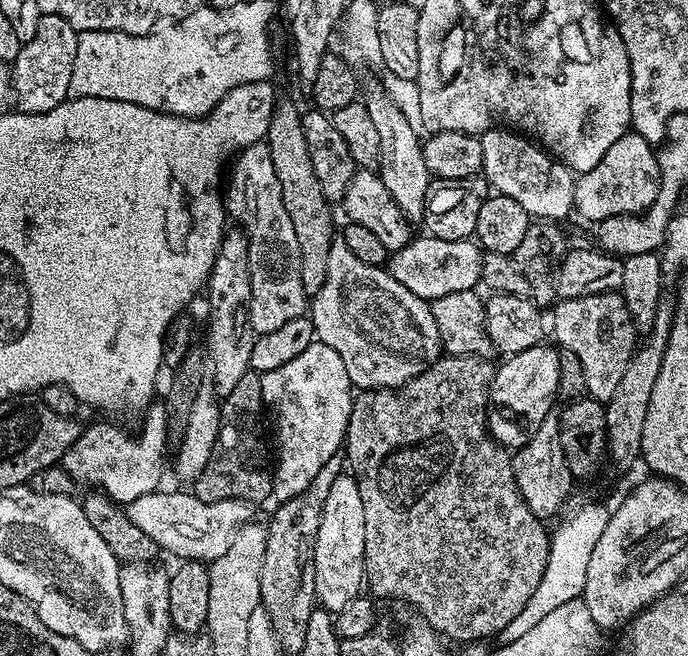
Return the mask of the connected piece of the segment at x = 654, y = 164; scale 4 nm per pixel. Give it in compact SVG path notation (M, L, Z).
M635 130L624 133L594 166L594 170L579 173L574 180L575 215L584 220L612 222L622 216L639 214L658 198L660 189L660 158L657 149L646 142Z

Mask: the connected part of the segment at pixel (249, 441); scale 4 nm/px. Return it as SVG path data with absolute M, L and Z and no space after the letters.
M249 371L242 374L238 386L234 386L234 390L230 390L228 396L223 397L220 405L220 429L218 430L218 438L214 450L210 454L210 462L206 462L206 470L194 482L194 494L202 502L226 502L227 500L247 500L249 502L257 502L256 500L269 499L272 496L272 469L274 467L273 461L270 459L270 452L268 456L268 440L264 437L264 412L266 416L266 405L262 398L262 382L260 381L261 373Z

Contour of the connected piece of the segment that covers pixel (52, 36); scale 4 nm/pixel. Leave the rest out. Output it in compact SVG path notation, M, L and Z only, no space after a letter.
M41 15L34 38L21 44L18 58L10 64L15 107L22 112L45 112L54 110L54 106L69 99L74 54L78 54L76 28L70 26L70 22L66 22L66 18L61 16Z

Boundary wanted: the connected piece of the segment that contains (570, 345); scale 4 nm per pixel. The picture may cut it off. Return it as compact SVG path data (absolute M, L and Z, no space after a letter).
M615 291L560 300L551 309L551 312L550 332L551 335L552 332L556 335L557 342L555 341L555 343L563 351L574 354L574 358L578 358L578 362L582 362L582 374L586 374L585 393L592 399L601 402L607 402L610 398L614 398L614 390L618 390L618 382L622 382L622 374L626 374L626 366L638 347L638 329L630 318L630 310L626 310L624 297L620 295L619 291Z

